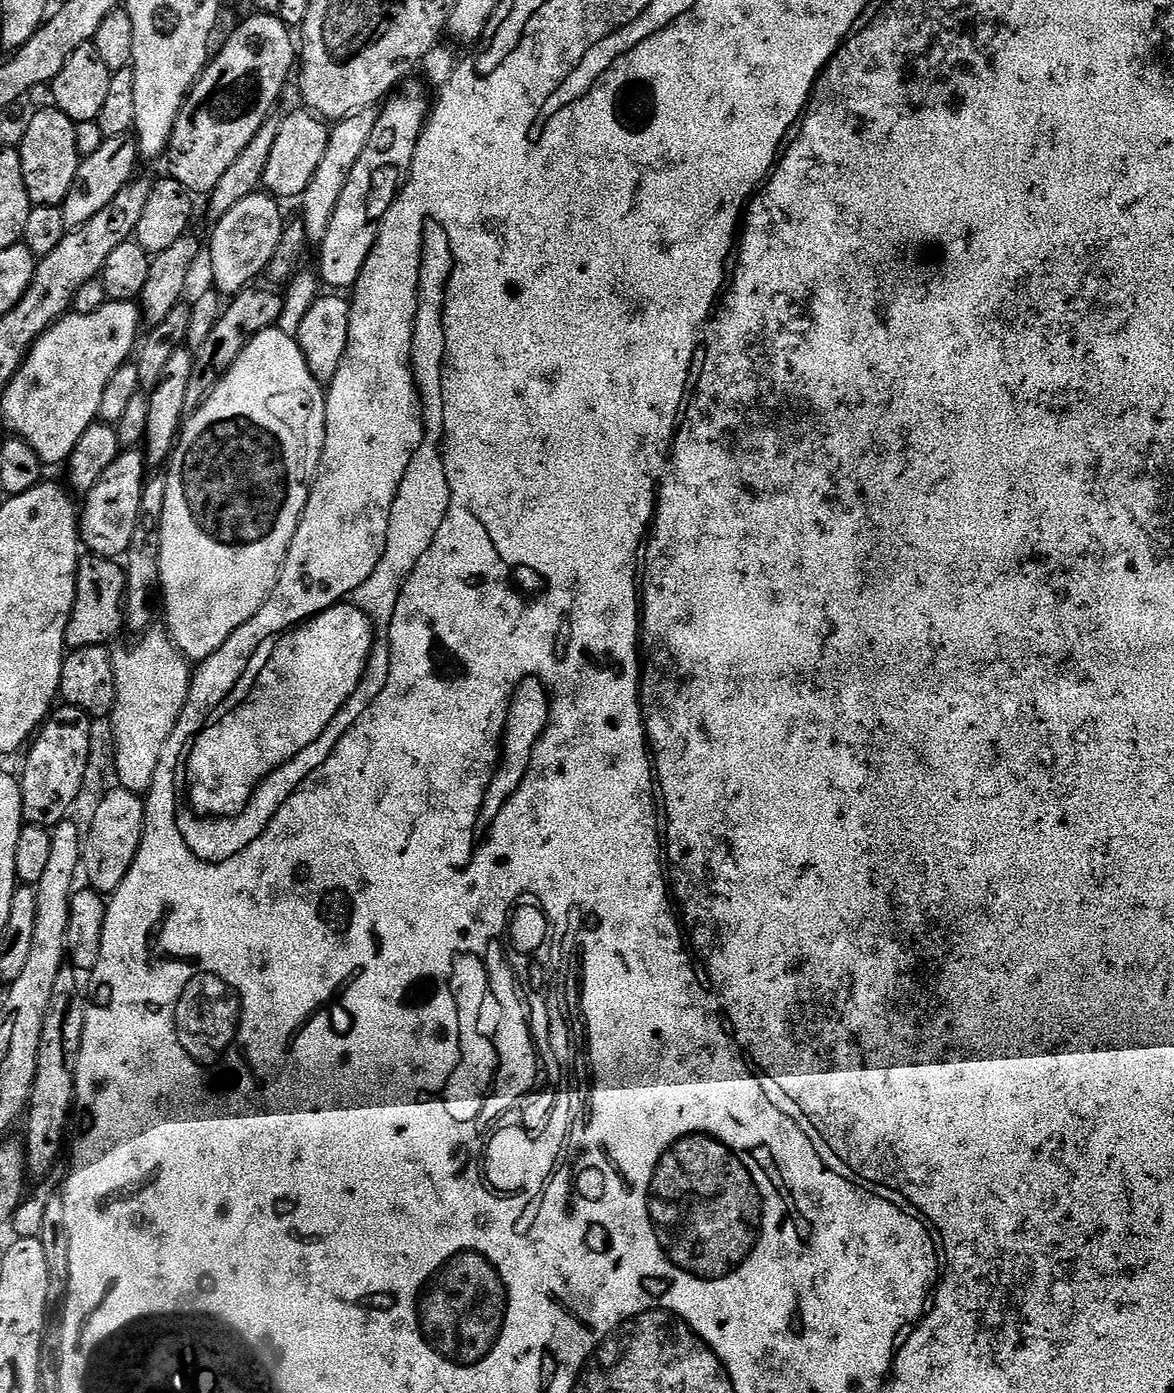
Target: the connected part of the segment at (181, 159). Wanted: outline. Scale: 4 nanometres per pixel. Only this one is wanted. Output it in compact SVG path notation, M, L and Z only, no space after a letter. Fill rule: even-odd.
M252 14L228 36L228 41L220 48L220 53L209 59L207 68L200 73L200 79L192 85L184 105L176 119L172 136L168 140L166 161L171 179L182 182L186 190L193 194L211 194L218 186L222 174L230 170L230 165L246 150L246 145L253 140L265 121L272 115L272 107L284 90L288 75L293 75L298 64L298 48L294 43L293 33L280 21L276 14Z

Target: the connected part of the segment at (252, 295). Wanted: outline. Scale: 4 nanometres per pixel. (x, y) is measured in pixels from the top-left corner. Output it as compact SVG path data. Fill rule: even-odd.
M249 286L243 292L237 292L227 301L221 311L214 330L210 330L204 344L195 351L195 368L190 374L190 383L186 386L185 413L191 414L204 405L204 400L218 386L218 382L234 366L234 362L242 354L244 347L260 332L265 332L279 321L284 305L283 295L271 287L256 288Z

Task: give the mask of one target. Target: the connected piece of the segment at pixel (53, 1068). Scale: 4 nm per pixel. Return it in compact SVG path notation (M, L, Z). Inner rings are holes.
M66 966L58 974L58 982L54 982L54 991L50 993L50 1006L46 1010L46 1018L42 1022L42 1038L36 1063L36 1077L32 1083L32 1095L28 1098L26 1121L28 1129L24 1132L22 1147L26 1168L29 1173L44 1176L56 1164L60 1156L60 1143L64 1140L64 1131L68 1128L68 1111L74 1108L76 1098L76 1063L82 1050L82 1034L84 1033L84 1009L86 996L80 993L78 973L75 968Z

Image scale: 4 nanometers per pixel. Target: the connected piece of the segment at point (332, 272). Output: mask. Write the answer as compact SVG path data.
M411 80L401 83L398 91L389 95L386 103L379 109L370 142L366 150L362 150L362 158L354 162L354 170L350 170L346 186L342 186L342 198L338 198L338 206L334 206L326 238L319 241L318 276L323 283L325 280L332 287L329 289L348 290L355 285L362 274L362 266L366 266L370 250L376 245L380 222L396 201L396 195L404 187L404 181L408 179L408 172L412 169L414 150L430 111L430 96L428 100L429 89L423 83L420 85L418 81Z

